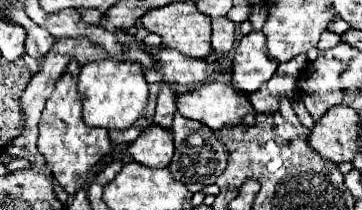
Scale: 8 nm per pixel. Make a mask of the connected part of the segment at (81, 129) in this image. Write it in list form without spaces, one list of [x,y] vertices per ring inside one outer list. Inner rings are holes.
[[[72,60],[62,74],[62,78],[56,82],[56,88],[52,96],[46,102],[46,108],[42,110],[40,118],[40,136],[38,136],[38,150],[46,158],[48,166],[52,168],[54,178],[62,184],[62,188],[68,194],[74,194],[78,188],[88,186],[90,174],[94,172],[94,166],[110,154],[110,138],[106,130],[90,128],[82,120],[82,100],[76,90],[76,78],[80,72],[80,64]]]

